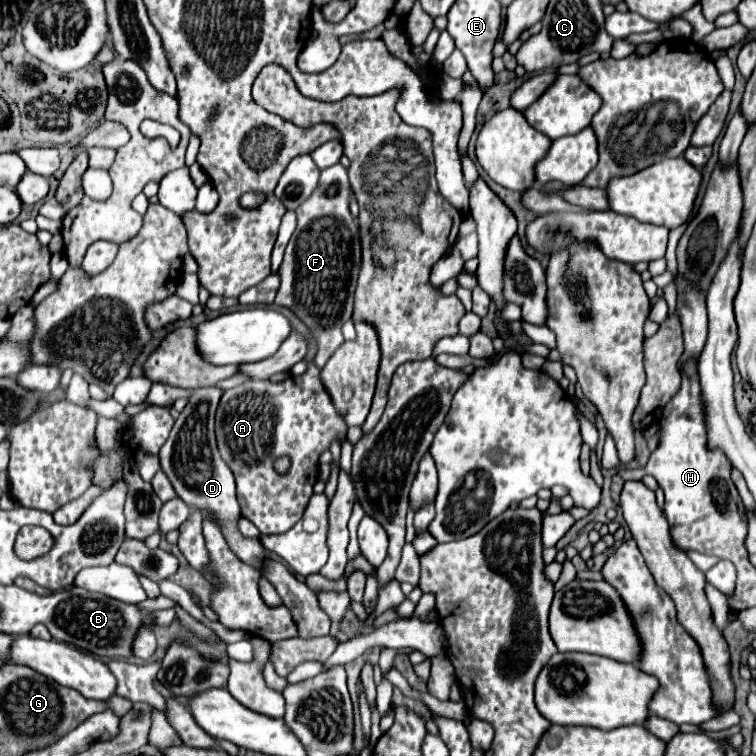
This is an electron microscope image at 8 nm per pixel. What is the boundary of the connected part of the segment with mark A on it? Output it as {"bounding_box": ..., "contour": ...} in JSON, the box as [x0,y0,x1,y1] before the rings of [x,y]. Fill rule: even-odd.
{"bounding_box":[216,362,346,534],"contour":[[[308,362],[308,372],[302,378],[286,378],[280,386],[272,386],[272,382],[264,382],[260,396],[254,394],[254,398],[244,400],[236,388],[230,388],[222,394],[220,406],[216,412],[216,438],[218,438],[218,450],[224,456],[224,462],[234,472],[236,486],[238,486],[238,502],[242,506],[244,518],[248,518],[260,534],[282,534],[290,530],[304,514],[304,508],[312,496],[312,488],[318,480],[318,456],[330,448],[330,442],[334,438],[346,436],[346,422],[342,416],[336,414],[336,408],[324,390],[320,382],[320,370]],[[280,456],[290,456],[292,466],[286,476],[278,474],[274,470],[274,460]]]}

